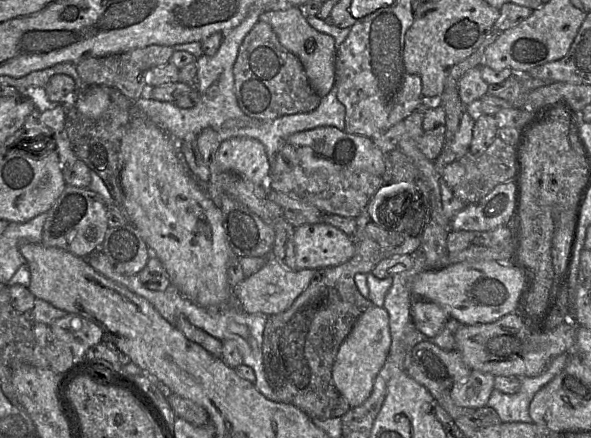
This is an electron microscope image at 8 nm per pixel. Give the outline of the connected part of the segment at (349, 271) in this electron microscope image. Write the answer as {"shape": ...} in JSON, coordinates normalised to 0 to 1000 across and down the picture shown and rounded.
{"shape":[[[618,470],[613,486],[602,498],[602,530],[597,539],[601,553],[601,578],[587,598],[558,612],[536,616],[531,635],[519,658],[499,683],[496,694],[484,710],[457,719],[452,726],[445,760],[445,838],[450,868],[465,897],[470,913],[494,922],[511,936],[526,957],[557,957],[579,952],[594,932],[585,911],[569,886],[562,865],[562,838],[572,799],[594,758],[606,724],[633,694],[618,680],[602,655],[599,630],[604,623],[628,623],[635,607],[648,591],[668,582],[699,582],[712,564],[714,534],[685,539],[684,553],[672,564],[648,564],[636,550],[624,543],[618,532],[618,521],[624,507],[633,507],[626,498],[624,470]]]}

